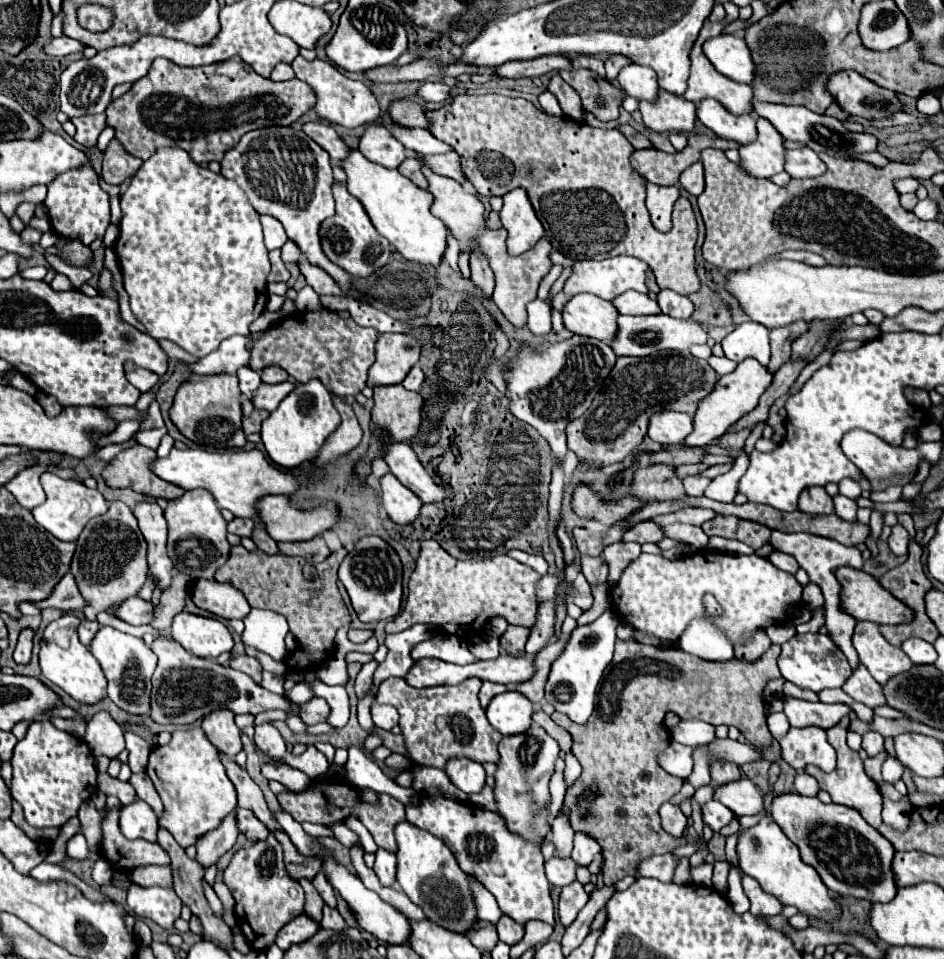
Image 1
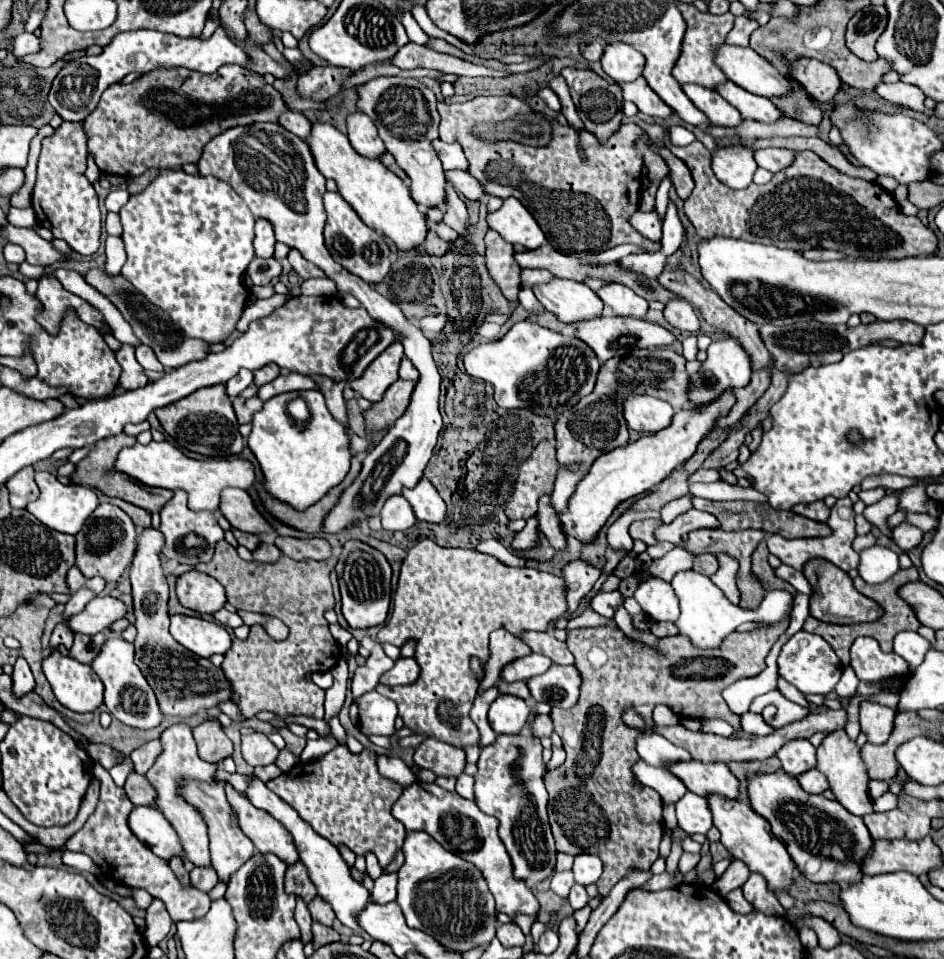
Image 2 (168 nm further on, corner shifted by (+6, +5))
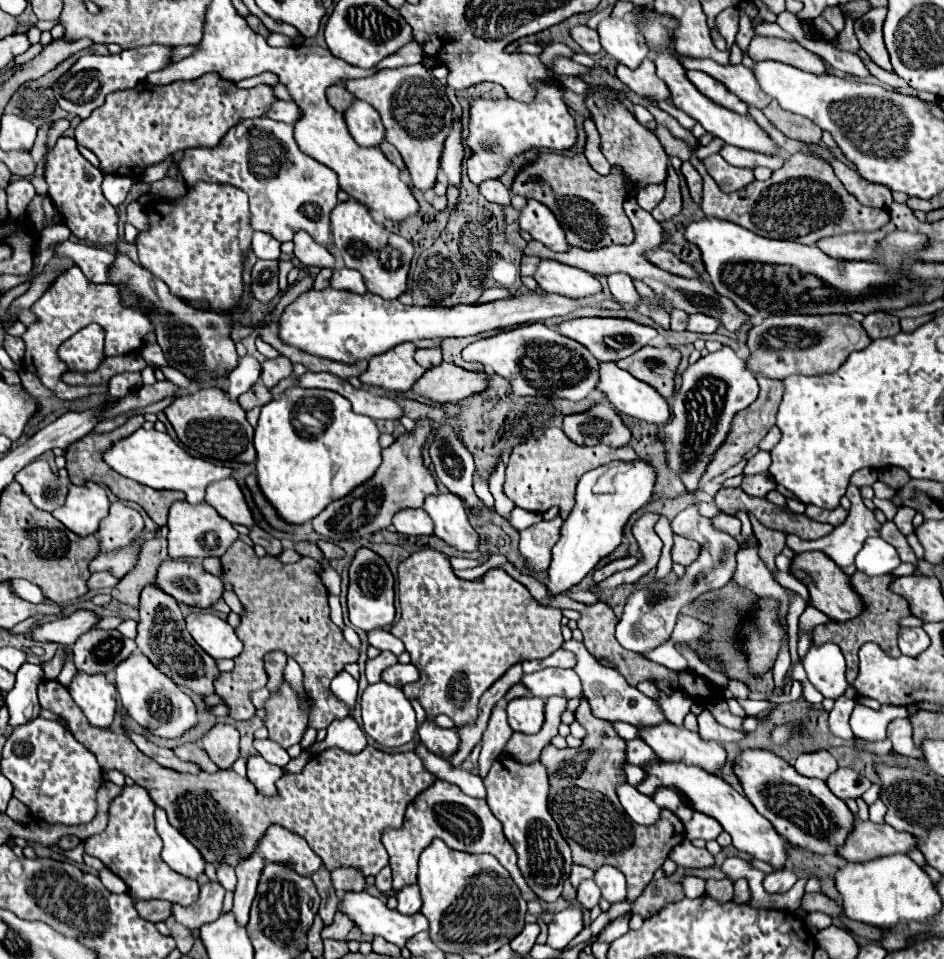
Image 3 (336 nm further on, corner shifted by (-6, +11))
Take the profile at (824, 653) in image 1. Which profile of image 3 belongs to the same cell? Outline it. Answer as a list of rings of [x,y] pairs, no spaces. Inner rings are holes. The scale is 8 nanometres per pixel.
[[[812,645],[802,661],[810,683],[826,697],[826,699],[838,699],[846,693],[848,683],[844,677],[846,661],[844,655],[836,645]]]

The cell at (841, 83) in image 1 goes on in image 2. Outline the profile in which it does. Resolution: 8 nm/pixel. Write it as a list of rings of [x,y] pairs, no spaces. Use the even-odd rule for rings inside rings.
[[[800,59],[792,63],[792,77],[802,83],[816,101],[832,101],[842,89],[838,71],[816,59]]]

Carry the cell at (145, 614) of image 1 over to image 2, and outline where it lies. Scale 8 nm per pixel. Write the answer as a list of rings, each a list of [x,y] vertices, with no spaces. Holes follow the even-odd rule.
[[[94,597],[82,613],[70,617],[66,623],[74,633],[100,633],[106,631],[114,621],[126,615],[128,607],[116,597]]]

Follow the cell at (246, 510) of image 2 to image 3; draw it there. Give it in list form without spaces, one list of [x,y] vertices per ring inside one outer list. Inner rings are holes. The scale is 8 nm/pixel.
[[[222,479],[210,483],[206,489],[206,503],[212,505],[220,517],[228,519],[230,523],[240,523],[246,527],[254,527],[254,519],[250,509],[246,507],[244,495],[234,479]]]

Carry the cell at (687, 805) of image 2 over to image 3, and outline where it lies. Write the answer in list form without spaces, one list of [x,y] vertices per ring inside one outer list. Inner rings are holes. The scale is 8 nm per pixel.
[[[694,813],[692,821],[686,823],[686,837],[692,839],[704,839],[704,841],[712,841],[722,833],[720,823],[712,821],[712,817],[706,817],[702,813]]]

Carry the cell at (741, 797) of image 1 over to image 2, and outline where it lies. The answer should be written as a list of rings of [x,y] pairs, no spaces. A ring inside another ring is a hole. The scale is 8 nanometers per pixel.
[[[692,759],[688,763],[674,763],[670,771],[696,795],[724,795],[726,799],[738,799],[740,795],[740,781],[724,763],[706,765]]]

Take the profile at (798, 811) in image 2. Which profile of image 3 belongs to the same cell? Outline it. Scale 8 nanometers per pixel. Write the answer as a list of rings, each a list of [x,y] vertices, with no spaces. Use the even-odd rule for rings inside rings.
[[[766,749],[742,751],[734,759],[734,773],[736,773],[738,781],[742,783],[742,789],[744,789],[744,795],[748,797],[748,801],[756,807],[758,813],[762,813],[772,823],[772,827],[784,839],[788,839],[788,843],[810,849],[820,855],[836,855],[836,845],[842,845],[844,837],[848,837],[848,829],[852,829],[854,815],[850,813],[850,809],[846,807],[844,801],[840,801],[834,793],[830,793],[830,789],[824,781],[816,781],[816,779],[808,779],[804,775],[798,775],[792,765],[788,765],[782,757],[778,757]]]

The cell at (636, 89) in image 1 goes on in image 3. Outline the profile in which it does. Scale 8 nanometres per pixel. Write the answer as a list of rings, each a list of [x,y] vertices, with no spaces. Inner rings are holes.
[[[630,17],[602,19],[596,31],[600,35],[602,49],[616,61],[628,65],[630,69],[640,65],[640,61],[648,55],[644,33],[636,25],[636,21]]]

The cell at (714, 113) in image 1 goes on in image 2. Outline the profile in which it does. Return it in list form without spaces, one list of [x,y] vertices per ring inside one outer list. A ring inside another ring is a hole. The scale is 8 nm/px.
[[[688,83],[682,87],[688,99],[708,117],[710,125],[716,127],[738,127],[744,119],[736,107],[732,107],[720,93],[708,91],[706,87]]]

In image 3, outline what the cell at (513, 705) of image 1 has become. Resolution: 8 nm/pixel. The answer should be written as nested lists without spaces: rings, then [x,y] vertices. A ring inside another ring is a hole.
[[[522,697],[508,703],[508,725],[518,733],[538,733],[544,723],[544,699]]]

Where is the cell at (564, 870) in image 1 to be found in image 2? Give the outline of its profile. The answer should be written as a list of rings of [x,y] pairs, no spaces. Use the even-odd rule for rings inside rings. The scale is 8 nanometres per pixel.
[[[556,871],[552,881],[550,881],[550,889],[560,895],[560,897],[568,897],[568,891],[570,887],[574,885],[574,877],[572,877],[572,871]]]

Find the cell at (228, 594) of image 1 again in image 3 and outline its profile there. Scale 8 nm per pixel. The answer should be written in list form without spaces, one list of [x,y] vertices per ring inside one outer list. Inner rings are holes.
[[[166,559],[160,563],[154,585],[174,597],[178,603],[202,609],[212,607],[224,591],[220,577],[204,571],[202,565],[174,559]]]

